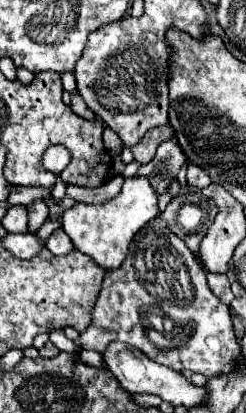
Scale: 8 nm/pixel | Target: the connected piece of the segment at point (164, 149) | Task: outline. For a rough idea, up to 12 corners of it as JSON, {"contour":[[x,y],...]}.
{"contour":[[177,141],[159,145],[137,175],[163,193],[177,177],[185,155]]}

